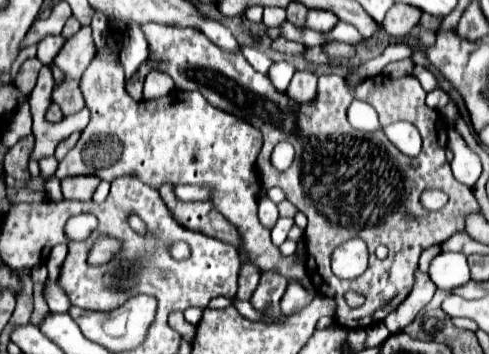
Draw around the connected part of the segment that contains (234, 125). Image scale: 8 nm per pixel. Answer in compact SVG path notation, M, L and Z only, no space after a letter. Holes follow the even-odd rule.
M106 47L82 75L80 87L92 119L76 147L60 161L54 177L96 175L102 181L112 181L118 165L122 173L136 175L152 189L160 189L164 183L208 187L212 191L210 201L214 209L236 225L242 249L254 267L262 273L278 269L288 279L302 279L306 269L298 267L294 257L282 257L270 241L270 231L258 221L258 193L262 181L256 159L262 149L260 131L224 111L216 111L200 91L174 89L172 95L160 99L134 101L124 89L122 67L114 65L116 57L118 49ZM116 139L122 145L118 149Z

